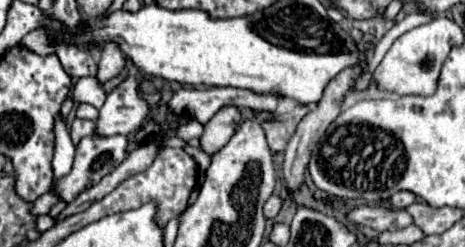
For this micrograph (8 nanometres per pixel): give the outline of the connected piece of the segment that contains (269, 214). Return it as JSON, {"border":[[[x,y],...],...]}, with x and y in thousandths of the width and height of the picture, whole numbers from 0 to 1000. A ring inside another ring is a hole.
{"border":[[[585,785],[585,794],[572,810],[572,826],[568,826],[568,874],[572,874],[572,883],[589,883],[589,874],[602,858],[602,834],[606,834],[606,810]]]}

